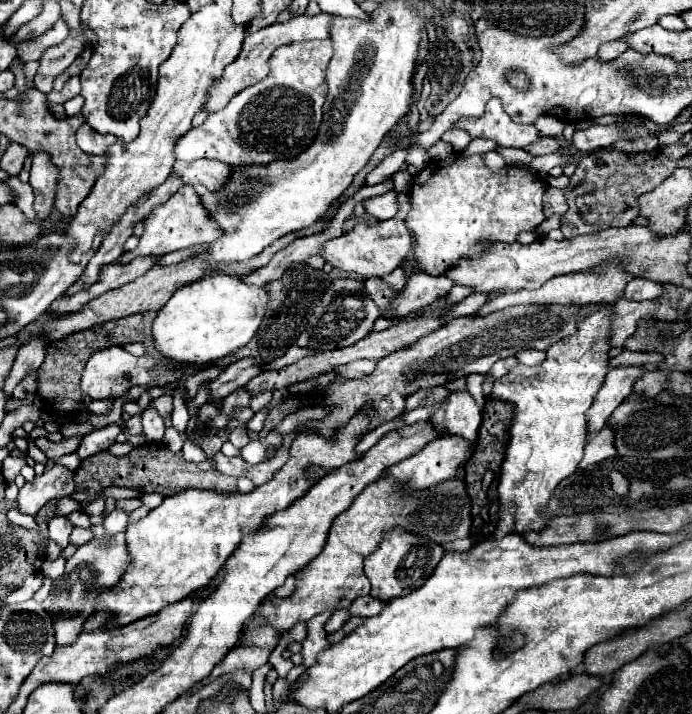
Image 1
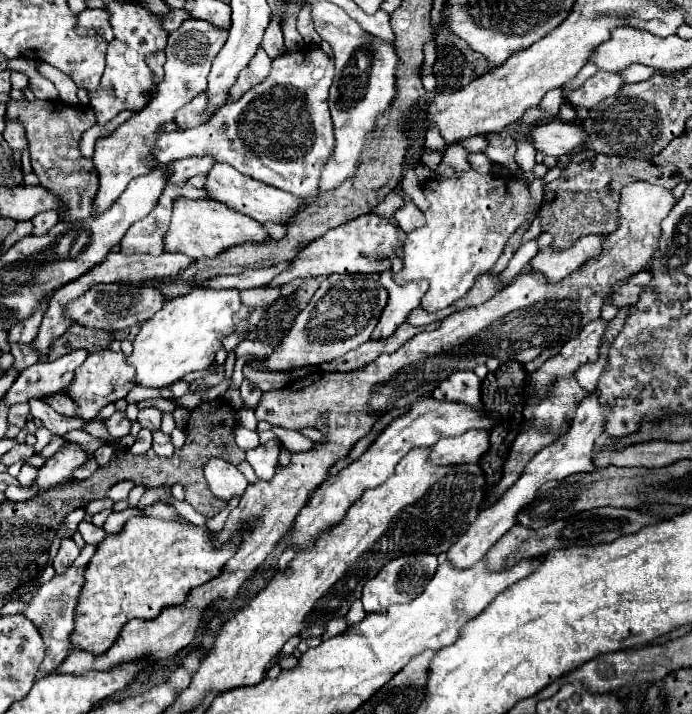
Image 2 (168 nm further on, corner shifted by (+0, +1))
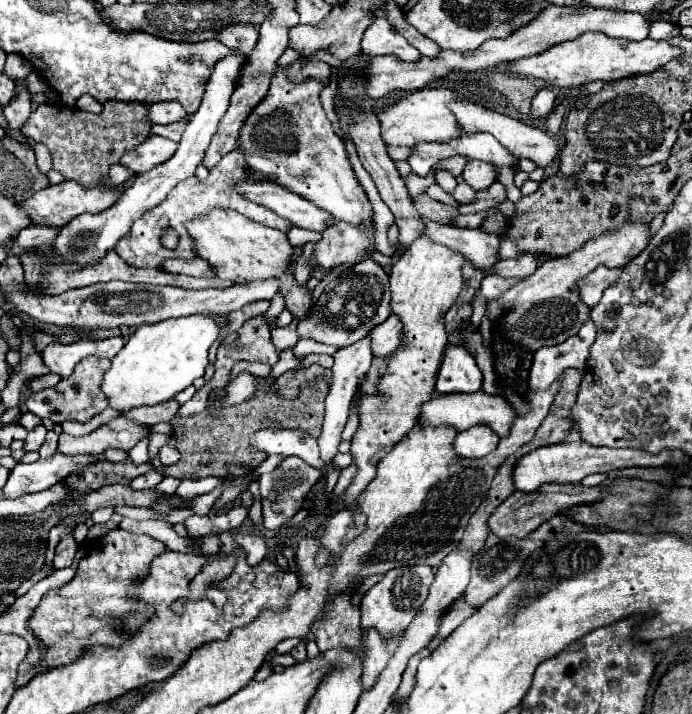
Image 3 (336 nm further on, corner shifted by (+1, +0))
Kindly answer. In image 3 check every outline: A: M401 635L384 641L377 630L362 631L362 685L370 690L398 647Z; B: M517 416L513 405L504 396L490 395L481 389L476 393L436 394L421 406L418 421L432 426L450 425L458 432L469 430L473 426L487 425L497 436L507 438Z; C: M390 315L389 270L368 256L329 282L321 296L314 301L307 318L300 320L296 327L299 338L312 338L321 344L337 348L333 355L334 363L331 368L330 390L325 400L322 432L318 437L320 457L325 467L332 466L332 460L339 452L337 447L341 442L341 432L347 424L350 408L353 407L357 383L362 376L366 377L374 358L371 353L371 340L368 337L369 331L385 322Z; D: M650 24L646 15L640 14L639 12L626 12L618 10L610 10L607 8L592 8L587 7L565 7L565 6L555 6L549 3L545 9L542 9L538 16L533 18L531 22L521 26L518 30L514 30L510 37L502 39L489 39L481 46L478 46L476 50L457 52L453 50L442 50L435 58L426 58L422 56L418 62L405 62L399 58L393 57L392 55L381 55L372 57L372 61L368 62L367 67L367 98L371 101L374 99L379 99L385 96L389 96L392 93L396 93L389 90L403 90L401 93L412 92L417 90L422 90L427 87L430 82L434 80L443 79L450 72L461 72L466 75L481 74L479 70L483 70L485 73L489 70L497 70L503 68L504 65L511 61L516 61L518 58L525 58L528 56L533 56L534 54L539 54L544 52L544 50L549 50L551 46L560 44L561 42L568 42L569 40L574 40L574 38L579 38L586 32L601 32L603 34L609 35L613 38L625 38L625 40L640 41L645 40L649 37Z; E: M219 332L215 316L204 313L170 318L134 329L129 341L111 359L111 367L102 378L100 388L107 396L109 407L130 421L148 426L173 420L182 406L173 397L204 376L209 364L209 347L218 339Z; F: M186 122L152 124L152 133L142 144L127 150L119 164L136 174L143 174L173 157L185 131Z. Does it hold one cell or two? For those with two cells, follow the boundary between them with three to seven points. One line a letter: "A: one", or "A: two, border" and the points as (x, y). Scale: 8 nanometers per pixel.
A: one
B: one
C: two, border (367, 337), (365, 336), (345, 347), (337, 349)
D: one
E: two, border (172, 399), (155, 405), (133, 408), (124, 415)
F: two, border (152, 133), (168, 137), (177, 143)

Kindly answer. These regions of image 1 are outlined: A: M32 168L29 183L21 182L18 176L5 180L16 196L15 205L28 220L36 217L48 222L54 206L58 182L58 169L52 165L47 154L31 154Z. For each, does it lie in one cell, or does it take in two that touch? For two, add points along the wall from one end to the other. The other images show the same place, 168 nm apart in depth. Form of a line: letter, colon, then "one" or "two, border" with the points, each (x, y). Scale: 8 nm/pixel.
A: two, border (29, 183), (33, 194), (32, 207), (37, 216)

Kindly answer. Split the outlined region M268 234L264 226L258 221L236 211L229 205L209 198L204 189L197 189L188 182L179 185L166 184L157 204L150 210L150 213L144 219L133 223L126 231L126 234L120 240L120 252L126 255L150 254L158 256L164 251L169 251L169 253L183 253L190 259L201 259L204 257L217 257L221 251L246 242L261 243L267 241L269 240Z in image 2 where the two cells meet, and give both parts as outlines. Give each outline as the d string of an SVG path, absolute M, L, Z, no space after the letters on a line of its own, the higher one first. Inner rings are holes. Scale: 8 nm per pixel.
M188 182L179 185L166 184L150 213L144 219L133 223L126 231L120 240L120 252L126 255L150 254L153 256L163 253L163 238L169 227L173 201L180 197L203 199L209 198L209 195L206 190L197 189Z
M176 198L169 227L163 238L164 251L183 253L190 259L217 257L221 251L246 242L261 243L269 240L264 226L252 217L236 211L220 201L212 198L189 199Z

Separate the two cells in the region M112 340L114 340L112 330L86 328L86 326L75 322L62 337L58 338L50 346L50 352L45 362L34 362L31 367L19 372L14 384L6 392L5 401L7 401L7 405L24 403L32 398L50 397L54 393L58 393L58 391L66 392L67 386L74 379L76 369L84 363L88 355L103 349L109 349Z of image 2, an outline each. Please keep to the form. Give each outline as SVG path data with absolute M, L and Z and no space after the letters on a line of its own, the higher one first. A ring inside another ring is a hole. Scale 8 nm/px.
M75 322L62 337L50 346L47 360L59 359L59 357L75 350L85 350L88 354L92 354L109 349L112 340L114 340L112 330L86 328L86 326Z
M75 350L56 360L34 362L34 365L31 367L21 370L17 379L14 380L14 384L6 392L5 401L7 401L7 405L12 406L18 403L24 403L32 398L50 397L54 393L58 393L58 391L66 392L67 386L74 379L76 369L84 363L88 355L85 350Z

